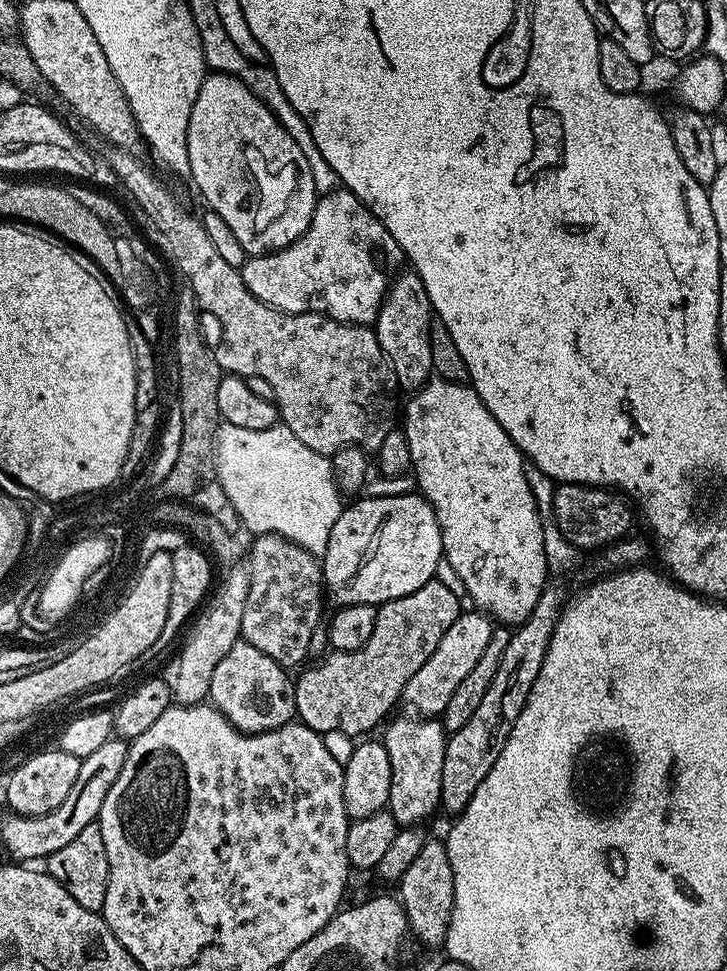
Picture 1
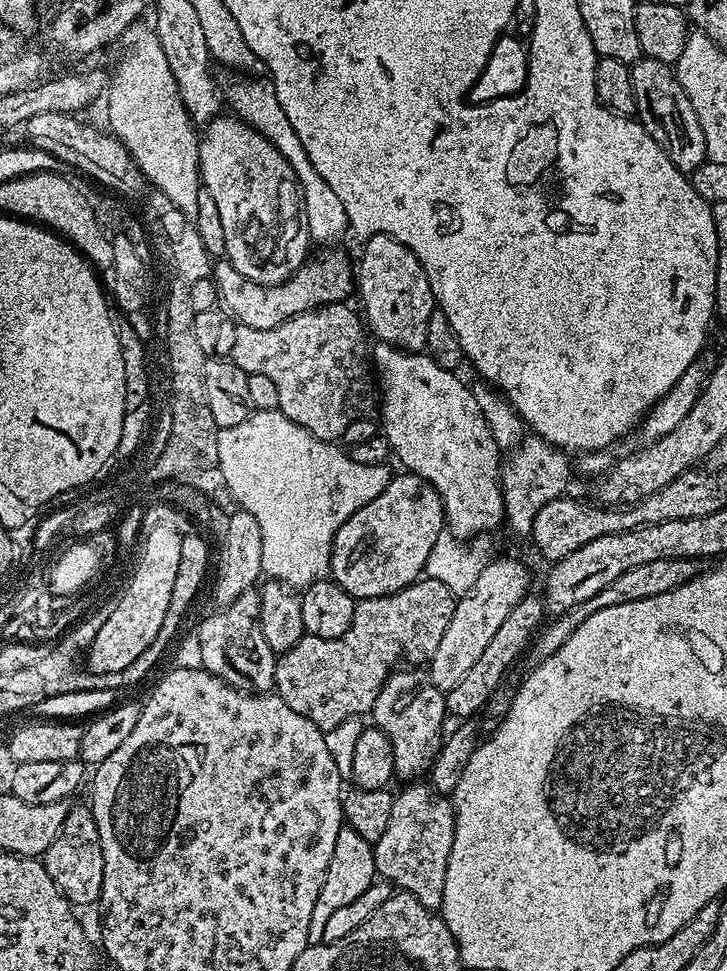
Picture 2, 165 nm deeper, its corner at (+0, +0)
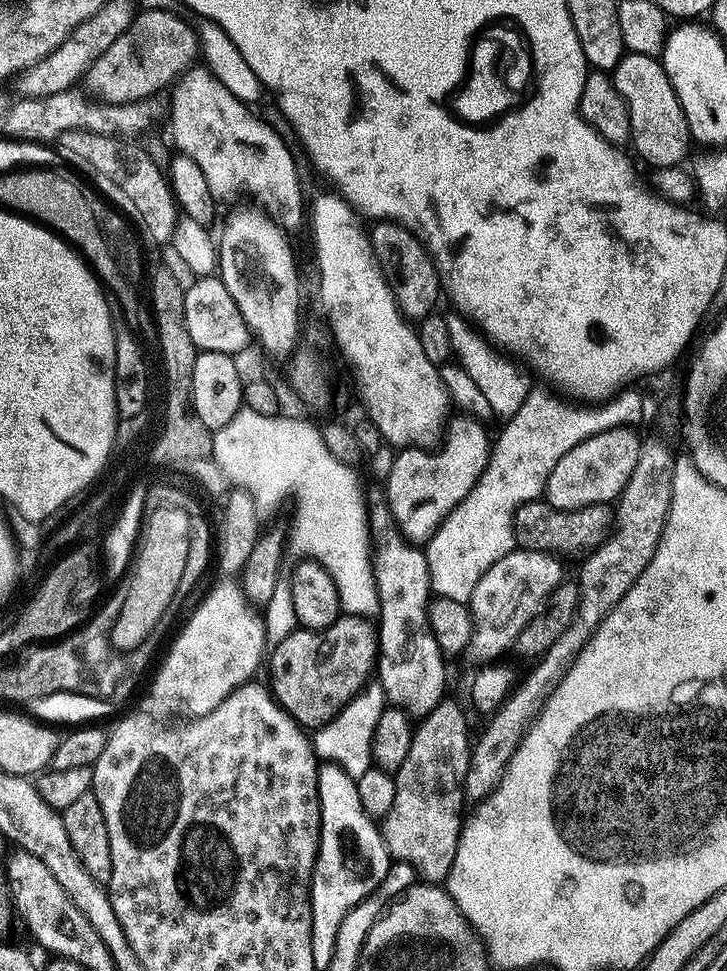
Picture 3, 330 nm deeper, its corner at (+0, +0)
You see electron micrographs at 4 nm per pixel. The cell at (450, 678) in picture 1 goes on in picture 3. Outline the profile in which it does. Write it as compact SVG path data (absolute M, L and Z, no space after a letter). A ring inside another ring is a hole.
M517 550L506 554L474 586L474 594L470 601L472 614L472 636L468 639L466 656L484 666L495 661L495 656L503 654L507 648L515 645L516 637L525 621L530 621L541 613L548 596L562 581L560 575L561 562L555 555L546 552Z

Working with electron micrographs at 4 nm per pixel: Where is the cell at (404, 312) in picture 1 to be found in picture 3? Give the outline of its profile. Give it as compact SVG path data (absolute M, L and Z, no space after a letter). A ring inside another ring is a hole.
M376 222L370 228L370 239L372 242L372 254L376 258L376 263L380 269L381 276L388 282L388 287L392 289L392 297L396 299L396 305L400 307L400 312L409 321L419 322L433 311L436 299L442 296L442 285L440 283L440 273L437 272L435 263L428 254L419 236L412 232L407 226L395 222Z

